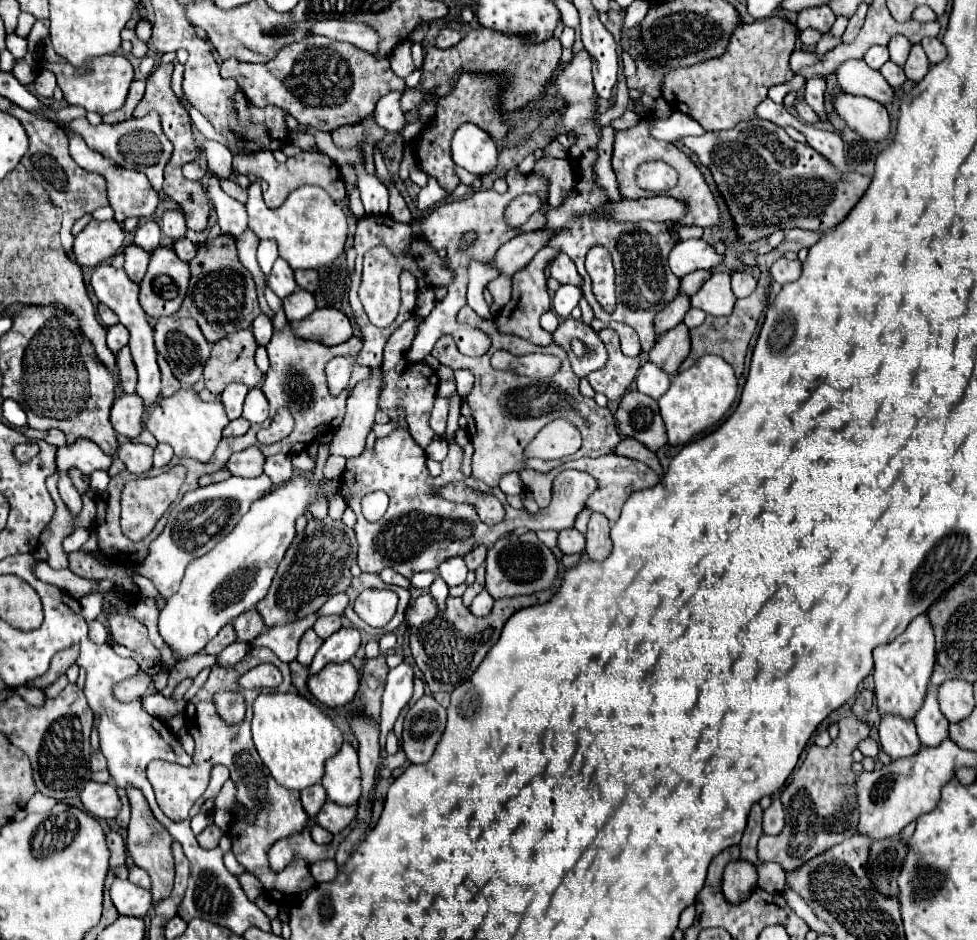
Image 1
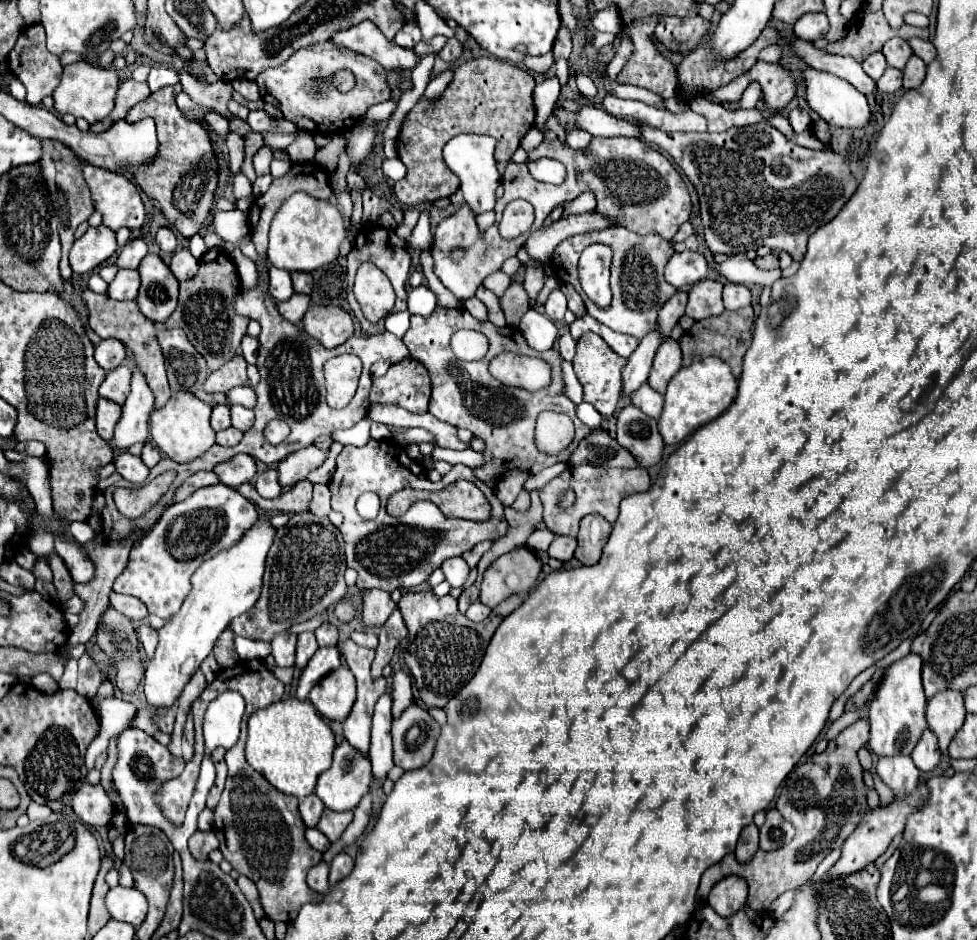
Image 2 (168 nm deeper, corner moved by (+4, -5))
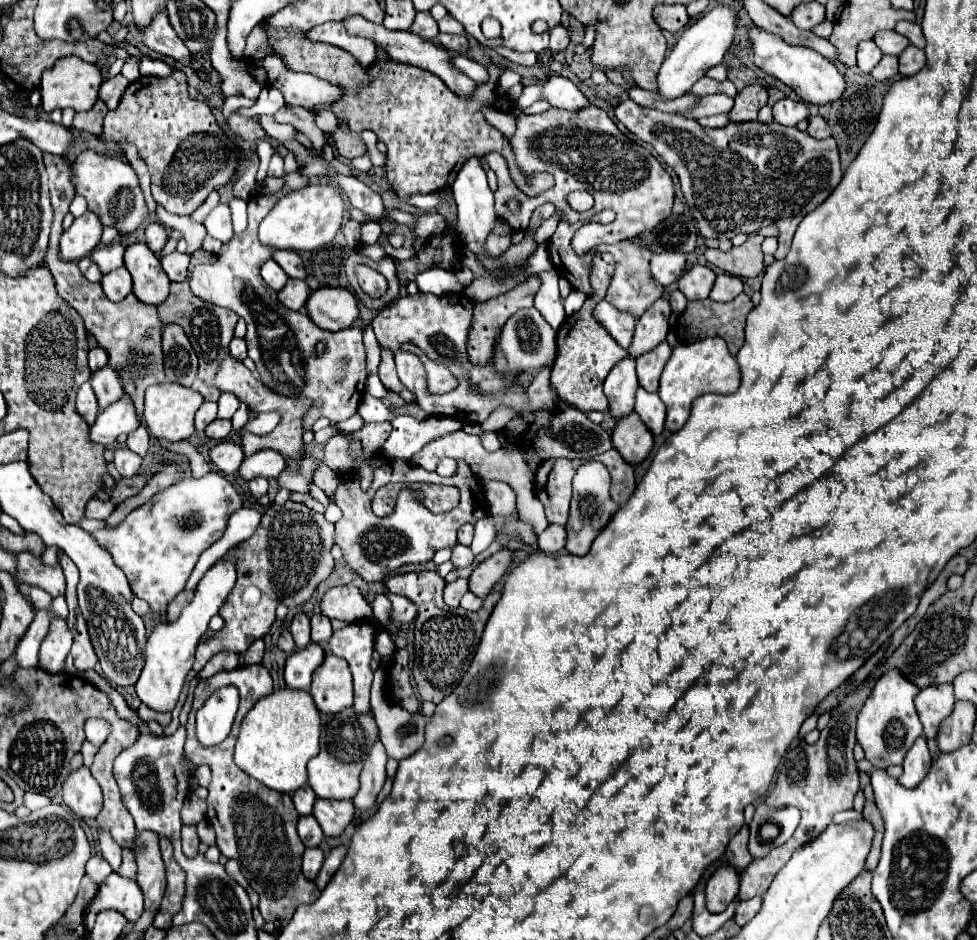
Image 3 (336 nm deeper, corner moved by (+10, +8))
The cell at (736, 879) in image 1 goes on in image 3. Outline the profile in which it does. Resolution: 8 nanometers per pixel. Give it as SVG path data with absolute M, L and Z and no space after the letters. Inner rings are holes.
M719 866L713 876L707 880L705 902L709 912L723 912L729 902L737 898L739 892L739 874L731 866Z

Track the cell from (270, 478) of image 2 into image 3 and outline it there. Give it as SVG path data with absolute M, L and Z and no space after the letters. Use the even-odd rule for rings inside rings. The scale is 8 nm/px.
M255 478L255 480L249 482L249 488L251 488L253 500L259 500L263 494L267 494L267 480L265 478Z

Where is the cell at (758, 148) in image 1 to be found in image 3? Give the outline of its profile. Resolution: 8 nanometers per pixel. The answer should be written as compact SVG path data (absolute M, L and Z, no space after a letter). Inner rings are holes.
M623 100L615 106L615 118L633 132L641 142L651 144L657 154L669 164L679 176L681 192L691 208L693 218L699 224L699 234L703 238L733 238L737 234L755 234L759 228L777 224L779 226L779 246L773 254L775 260L783 260L791 248L791 238L803 220L803 216L815 210L841 182L839 152L833 138L815 140L807 132L797 128L787 128L777 122L743 122L731 124L719 130L703 128L697 120L685 118L681 114L667 114L661 110L645 110L633 100Z

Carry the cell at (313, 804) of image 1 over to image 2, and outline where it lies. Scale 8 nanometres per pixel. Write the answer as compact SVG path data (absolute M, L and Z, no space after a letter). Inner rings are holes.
M315 793L307 795L305 799L299 801L299 811L301 811L301 817L303 817L307 827L315 827L317 825L323 809L325 809L325 805L321 803L321 799Z

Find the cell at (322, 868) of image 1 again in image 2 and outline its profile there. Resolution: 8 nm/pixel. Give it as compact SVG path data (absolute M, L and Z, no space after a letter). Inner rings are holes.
M321 861L319 865L311 867L307 873L307 883L311 889L315 889L317 893L327 893L329 891L329 865L325 861Z

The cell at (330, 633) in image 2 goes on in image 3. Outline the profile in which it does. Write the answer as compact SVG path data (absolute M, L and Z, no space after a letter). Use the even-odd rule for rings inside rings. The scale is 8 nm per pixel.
M315 614L311 618L311 642L323 644L331 638L331 634L333 634L333 630L331 630L329 618L323 616L323 614Z

